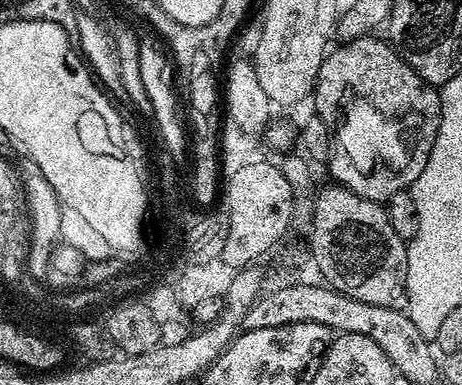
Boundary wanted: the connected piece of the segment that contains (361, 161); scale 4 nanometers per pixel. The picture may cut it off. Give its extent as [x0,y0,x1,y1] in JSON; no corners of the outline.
[313,34,442,202]

